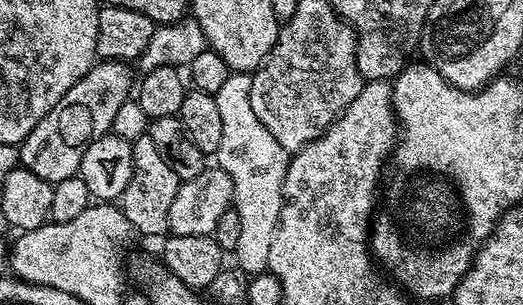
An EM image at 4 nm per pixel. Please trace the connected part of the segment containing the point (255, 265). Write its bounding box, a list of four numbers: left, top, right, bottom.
[214,73,290,275]

